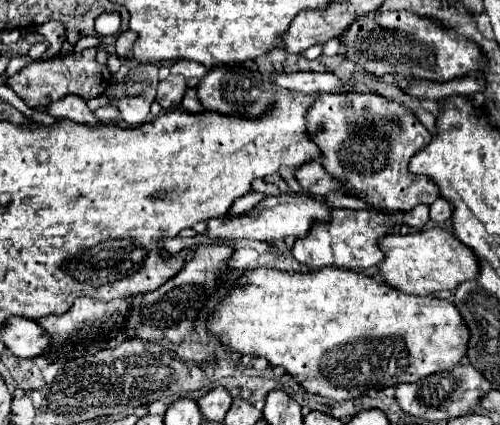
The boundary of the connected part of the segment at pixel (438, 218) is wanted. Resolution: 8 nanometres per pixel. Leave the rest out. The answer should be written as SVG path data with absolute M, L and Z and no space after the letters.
M437 199L435 203L431 203L429 207L429 219L435 221L435 223L443 223L451 217L451 203L445 201L445 199Z

